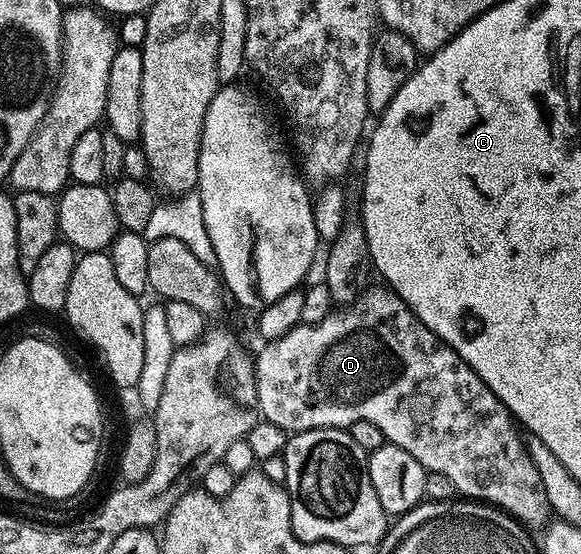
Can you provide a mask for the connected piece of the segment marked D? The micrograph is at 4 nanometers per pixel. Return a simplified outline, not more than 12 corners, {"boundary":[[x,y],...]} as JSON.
{"boundary":[[392,290],[254,359],[263,422],[371,421],[461,496],[550,517],[511,411]]}

